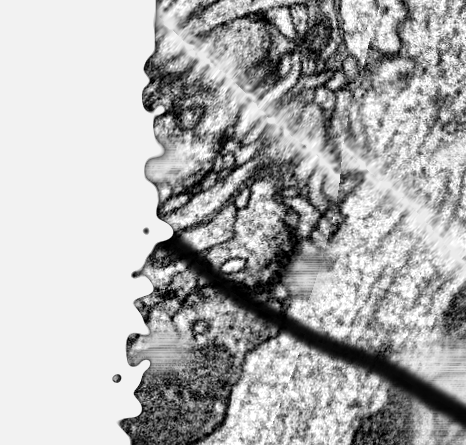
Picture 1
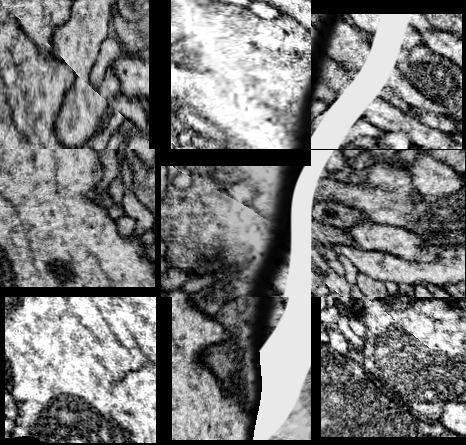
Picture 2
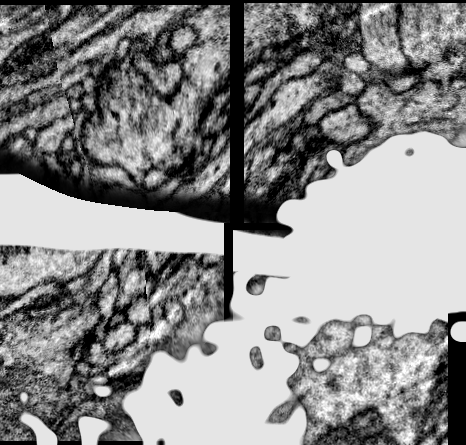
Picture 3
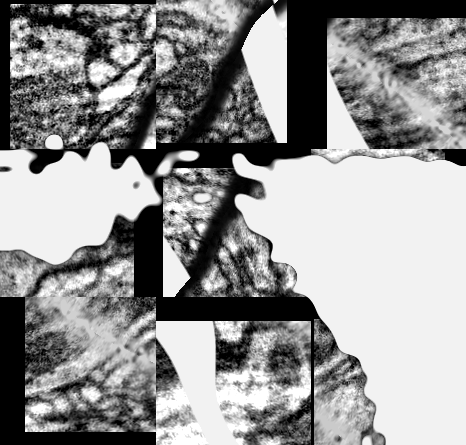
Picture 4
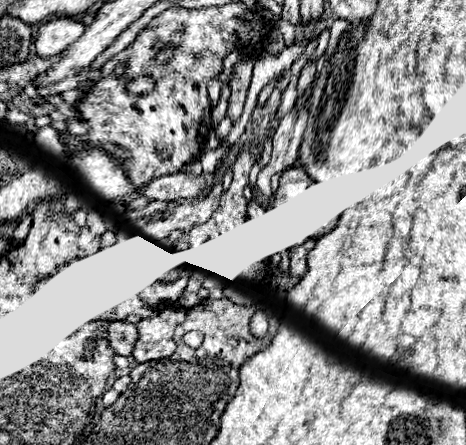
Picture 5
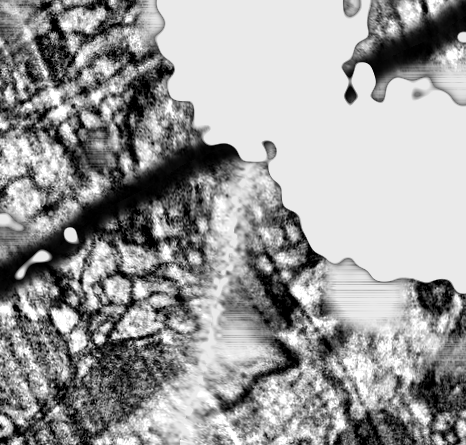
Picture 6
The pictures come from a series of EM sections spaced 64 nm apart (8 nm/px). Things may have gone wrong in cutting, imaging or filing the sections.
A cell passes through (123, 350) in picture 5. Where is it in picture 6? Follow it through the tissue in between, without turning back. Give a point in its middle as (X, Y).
(118, 289)

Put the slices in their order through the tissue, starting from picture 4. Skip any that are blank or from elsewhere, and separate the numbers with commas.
4, 6, 2, 3, 1, 5

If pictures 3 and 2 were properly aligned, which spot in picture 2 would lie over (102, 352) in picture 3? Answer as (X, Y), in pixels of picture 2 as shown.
(335, 313)

